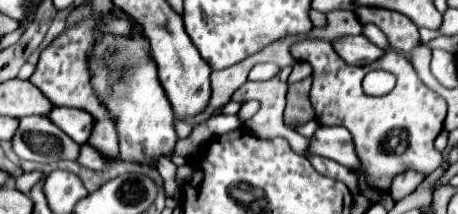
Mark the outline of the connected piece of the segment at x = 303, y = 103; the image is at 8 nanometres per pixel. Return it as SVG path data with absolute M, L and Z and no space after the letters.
M311 78L289 84L287 92L287 108L285 108L285 124L293 126L293 122L307 122L315 118L315 110L309 100Z

